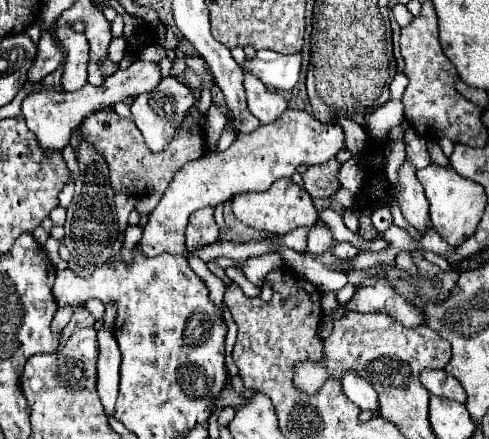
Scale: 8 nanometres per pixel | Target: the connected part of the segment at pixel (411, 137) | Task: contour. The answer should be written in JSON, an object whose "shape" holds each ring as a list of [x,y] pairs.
{"shape":[[[409,128],[405,132],[404,141],[406,144],[407,161],[415,169],[423,169],[423,167],[427,167],[431,163],[426,145],[427,140],[419,137],[413,128]]]}

